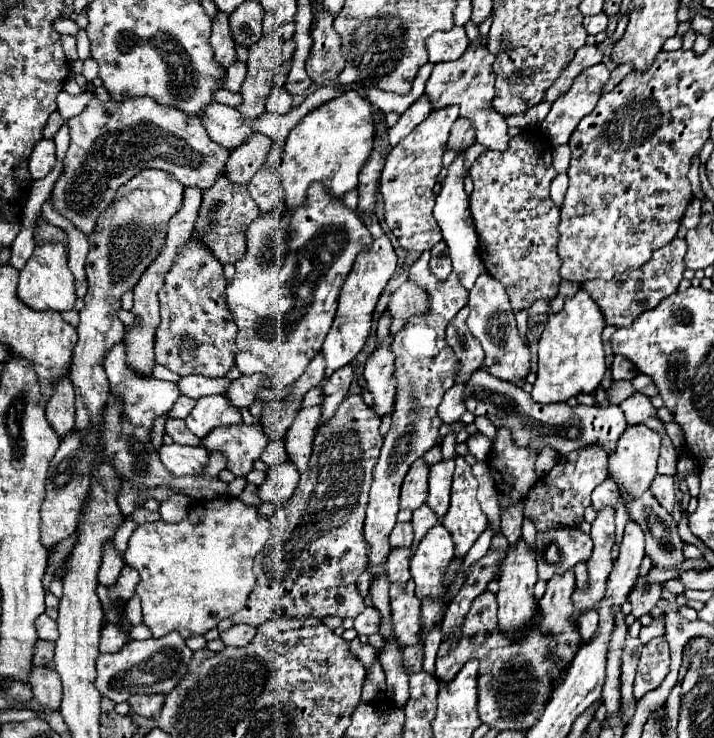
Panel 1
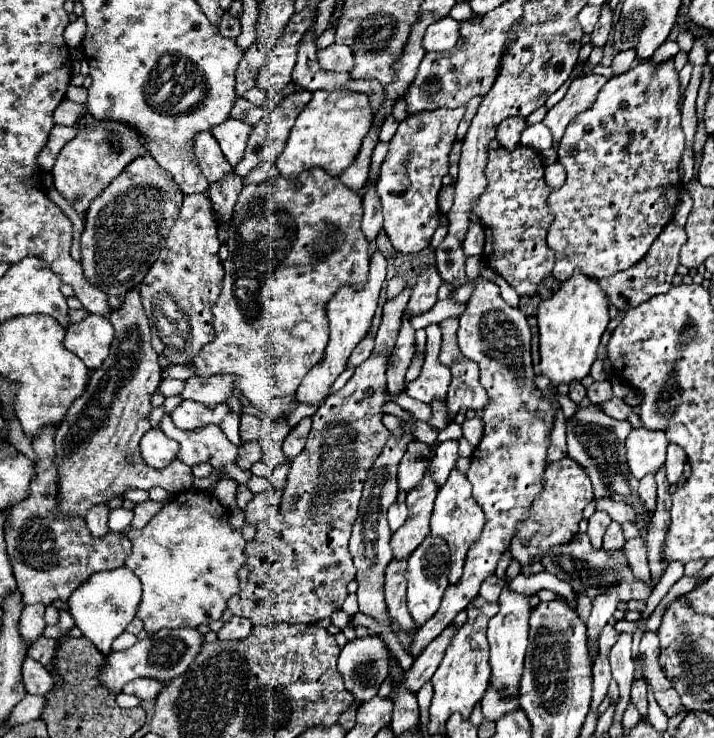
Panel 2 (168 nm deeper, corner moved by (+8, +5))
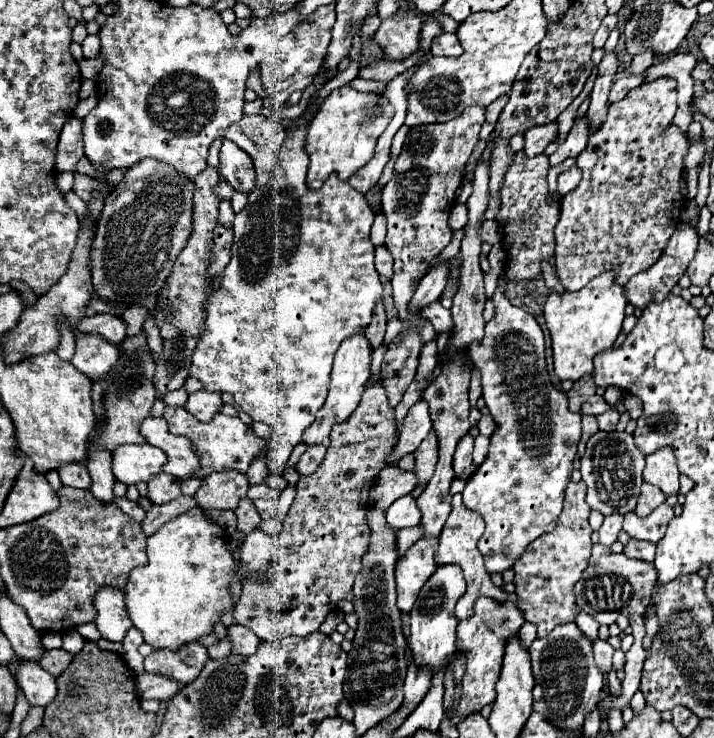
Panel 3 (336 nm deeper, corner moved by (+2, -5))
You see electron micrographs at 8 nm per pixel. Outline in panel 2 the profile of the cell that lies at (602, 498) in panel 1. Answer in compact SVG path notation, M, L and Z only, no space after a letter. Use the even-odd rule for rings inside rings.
M603 498L603 500L595 500L597 510L605 510L615 522L623 524L623 522L639 522L645 520L641 514L637 514L637 510L625 502L613 500L613 498Z

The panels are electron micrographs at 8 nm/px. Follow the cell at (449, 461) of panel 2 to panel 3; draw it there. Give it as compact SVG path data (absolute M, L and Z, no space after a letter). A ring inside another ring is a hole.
M467 434L459 440L457 444L457 450L455 450L455 456L453 456L453 470L455 470L455 476L463 474L463 470L471 464L471 452L473 452L473 438Z

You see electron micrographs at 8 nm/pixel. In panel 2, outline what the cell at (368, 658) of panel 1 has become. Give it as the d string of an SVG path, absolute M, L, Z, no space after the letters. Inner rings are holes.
M363 636L363 638L355 638L351 642L345 644L345 648L339 654L339 672L345 680L345 690L353 694L353 706L359 706L363 702L369 702L371 698L377 696L379 686L383 684L383 680L389 676L389 660L391 660L391 652L387 648L387 644L383 642L381 636Z

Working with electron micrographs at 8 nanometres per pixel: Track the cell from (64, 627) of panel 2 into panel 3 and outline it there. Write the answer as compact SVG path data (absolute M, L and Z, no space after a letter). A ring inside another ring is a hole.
M71 628L63 634L63 650L71 652L71 654L77 654L83 648L83 644L85 644L85 640L75 628Z

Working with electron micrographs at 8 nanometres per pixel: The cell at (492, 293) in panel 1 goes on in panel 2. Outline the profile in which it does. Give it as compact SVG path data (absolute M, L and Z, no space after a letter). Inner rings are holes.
M477 278L477 288L467 304L465 314L459 318L459 348L461 352L475 360L481 368L481 386L487 390L489 402L483 410L483 420L485 420L485 434L481 442L477 444L473 456L471 456L471 466L467 470L467 480L473 484L473 498L475 502L483 508L485 512L485 526L479 536L479 540L469 548L467 558L465 558L465 568L461 576L461 584L457 588L449 586L445 592L445 600L441 602L441 608L429 624L421 626L415 632L415 638L409 646L411 656L419 656L451 622L453 618L467 608L467 604L479 594L481 582L491 576L497 568L497 562L501 554L509 548L511 538L515 536L517 526L527 520L529 510L533 500L541 494L543 482L545 482L545 468L547 468L547 450L549 450L549 434L555 424L557 408L551 404L549 398L545 398L539 388L535 386L535 372L531 364L531 328L527 322L527 316L519 308L511 308L499 294L499 288L493 282L487 282L485 278Z

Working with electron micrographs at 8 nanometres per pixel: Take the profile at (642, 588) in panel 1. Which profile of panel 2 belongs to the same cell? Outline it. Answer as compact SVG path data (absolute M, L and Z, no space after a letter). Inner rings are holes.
M643 534L625 542L625 556L633 568L633 574L643 582L649 580L651 574L649 574L649 560L647 560L647 540L643 538Z

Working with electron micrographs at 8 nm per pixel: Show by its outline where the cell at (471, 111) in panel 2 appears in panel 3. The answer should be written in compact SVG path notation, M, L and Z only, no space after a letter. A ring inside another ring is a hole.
M501 96L501 98L497 98L495 102L491 102L487 108L485 108L485 124L483 124L483 128L481 128L481 134L479 134L479 142L483 142L485 144L485 140L489 138L489 134L493 132L493 126L495 126L495 122L497 122L497 116L501 114L501 110L503 110L503 106L507 104L507 96Z

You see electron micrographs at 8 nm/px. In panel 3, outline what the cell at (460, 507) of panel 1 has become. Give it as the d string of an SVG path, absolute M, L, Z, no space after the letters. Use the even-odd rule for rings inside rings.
M455 494L453 496L453 510L451 510L451 514L449 514L449 518L447 518L447 522L443 526L443 532L439 536L439 550L435 554L435 562L437 564L459 564L463 574L465 574L467 590L465 590L463 598L459 598L459 602L455 606L455 616L459 620L473 616L473 604L481 596L490 596L501 603L512 602L516 604L518 601L515 593L507 593L504 590L499 590L497 586L493 586L489 574L485 572L483 558L481 558L479 550L477 550L477 540L481 538L483 530L485 530L483 518L479 514L475 514L475 510L467 510L467 506L463 506L461 494Z

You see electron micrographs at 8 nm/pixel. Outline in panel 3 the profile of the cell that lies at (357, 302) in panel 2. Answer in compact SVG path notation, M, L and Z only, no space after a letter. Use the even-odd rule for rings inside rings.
M363 332L351 334L351 338L345 338L335 354L333 370L331 370L331 382L329 382L329 394L325 404L319 408L319 414L315 416L315 422L303 432L303 442L307 444L325 444L329 446L329 432L331 426L337 422L343 422L351 416L351 412L359 406L361 394L365 390L365 382L371 378L369 364L371 364L371 346Z

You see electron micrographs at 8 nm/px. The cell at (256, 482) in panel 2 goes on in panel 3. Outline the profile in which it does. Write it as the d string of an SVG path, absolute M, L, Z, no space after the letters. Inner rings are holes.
M269 498L255 500L255 508L259 510L263 520L269 520L269 518L273 518L277 514L277 500L269 500Z

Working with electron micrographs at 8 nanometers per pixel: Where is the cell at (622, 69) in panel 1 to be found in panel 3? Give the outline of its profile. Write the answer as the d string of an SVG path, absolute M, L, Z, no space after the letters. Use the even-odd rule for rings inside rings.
M645 50L645 52L639 54L639 56L633 56L633 60L631 60L631 68L629 68L631 74L643 74L645 68L653 64L653 58L655 58L655 54L653 54L651 50Z

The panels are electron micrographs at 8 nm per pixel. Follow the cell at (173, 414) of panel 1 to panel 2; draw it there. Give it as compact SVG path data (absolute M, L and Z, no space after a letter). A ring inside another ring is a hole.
M215 374L209 378L193 376L185 382L185 390L181 392L185 400L199 402L207 408L225 402L231 394L233 394L233 376L229 374Z

